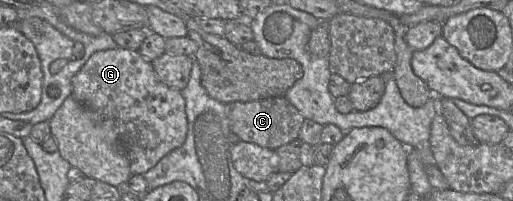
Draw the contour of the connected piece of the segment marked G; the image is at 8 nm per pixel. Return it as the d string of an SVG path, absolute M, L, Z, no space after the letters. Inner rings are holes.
M116 47L94 52L72 80L72 94L95 116L105 121L113 121L119 141L130 162L132 175L143 175L153 168L165 155L183 145L188 122L185 100L181 91L171 88L157 77L152 61L144 58L138 50Z

